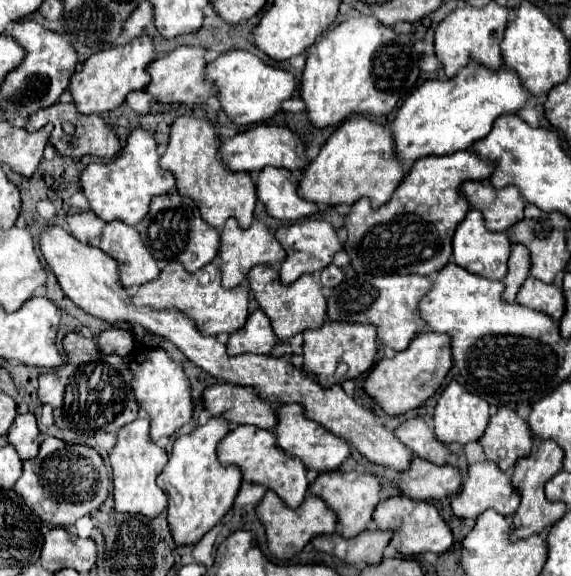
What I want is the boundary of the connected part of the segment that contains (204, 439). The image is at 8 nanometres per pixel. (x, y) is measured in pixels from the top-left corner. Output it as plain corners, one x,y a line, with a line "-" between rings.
211,416
207,424
179,436
173,444
167,466
157,478
157,484
169,498
167,520
177,544
197,544
233,506
243,476
237,466
223,466
217,458
217,446
229,430
229,422
223,416

